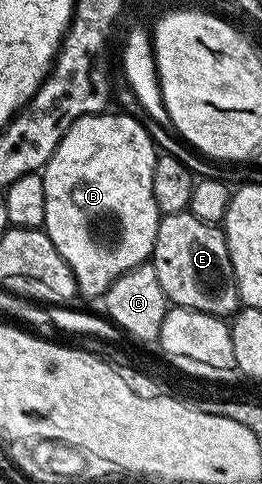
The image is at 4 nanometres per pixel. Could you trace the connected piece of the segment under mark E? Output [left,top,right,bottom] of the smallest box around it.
[151,210,242,318]

